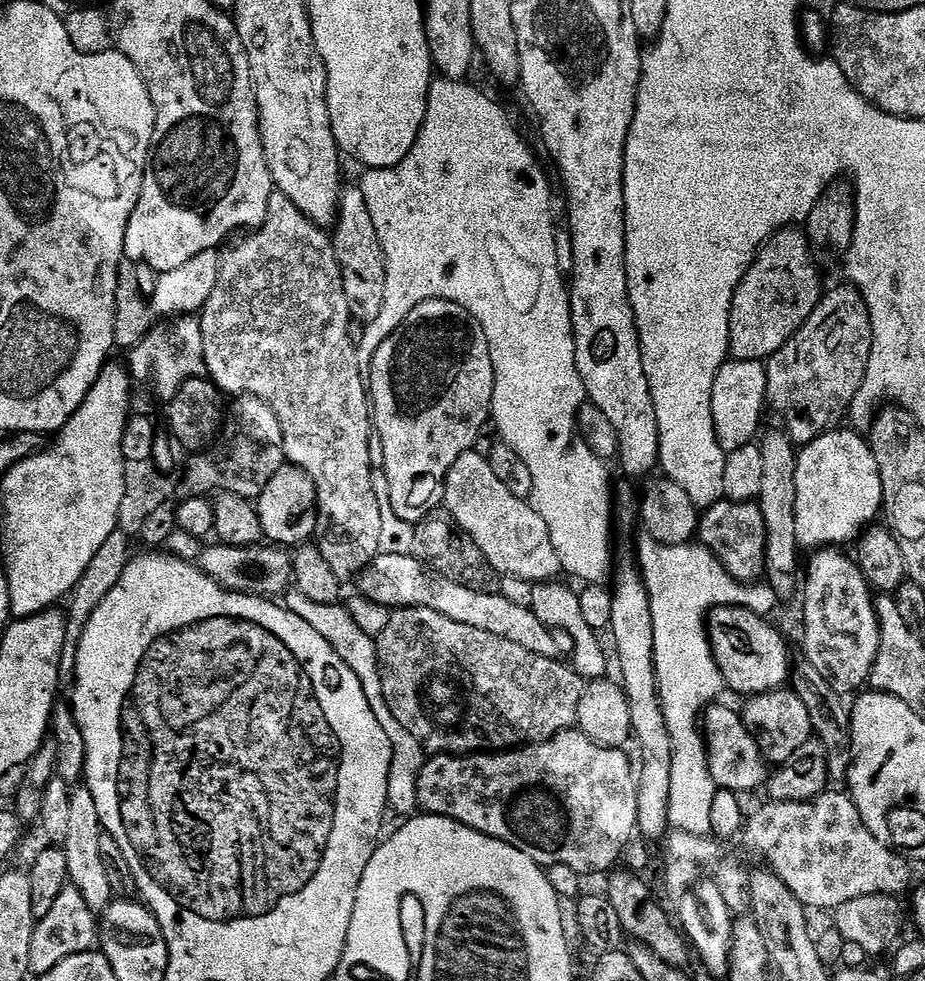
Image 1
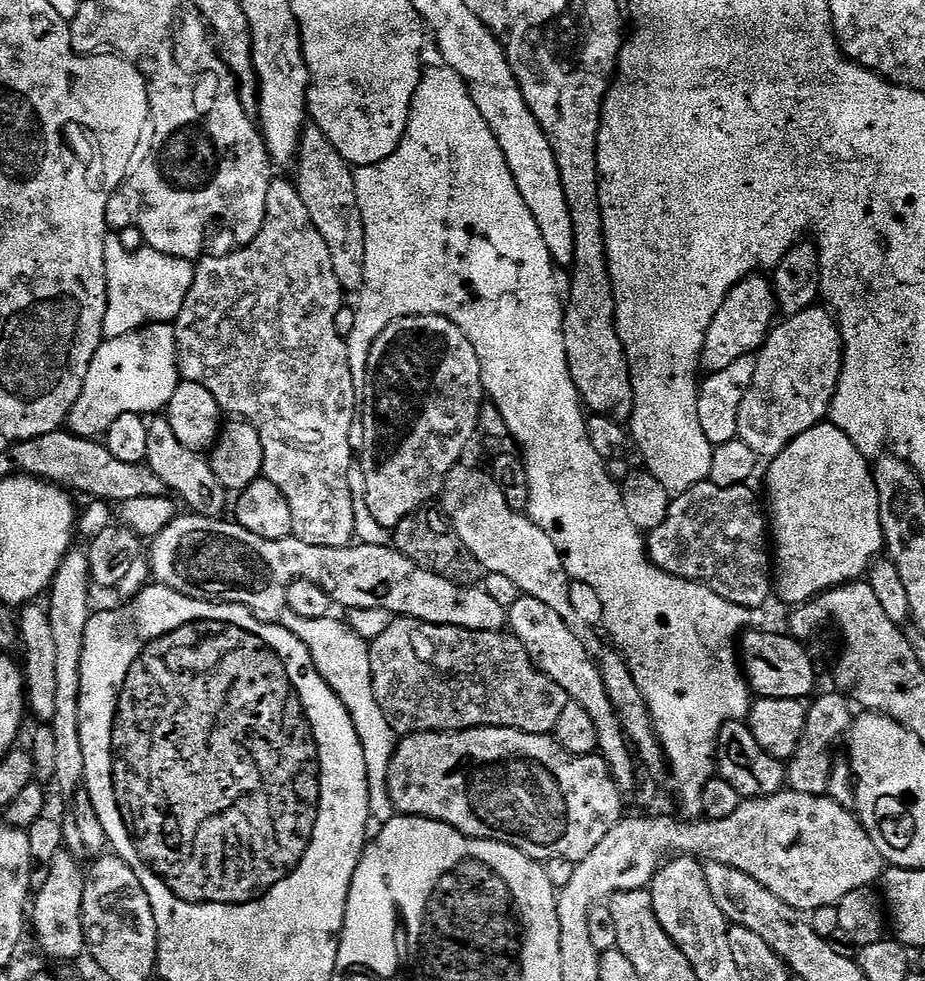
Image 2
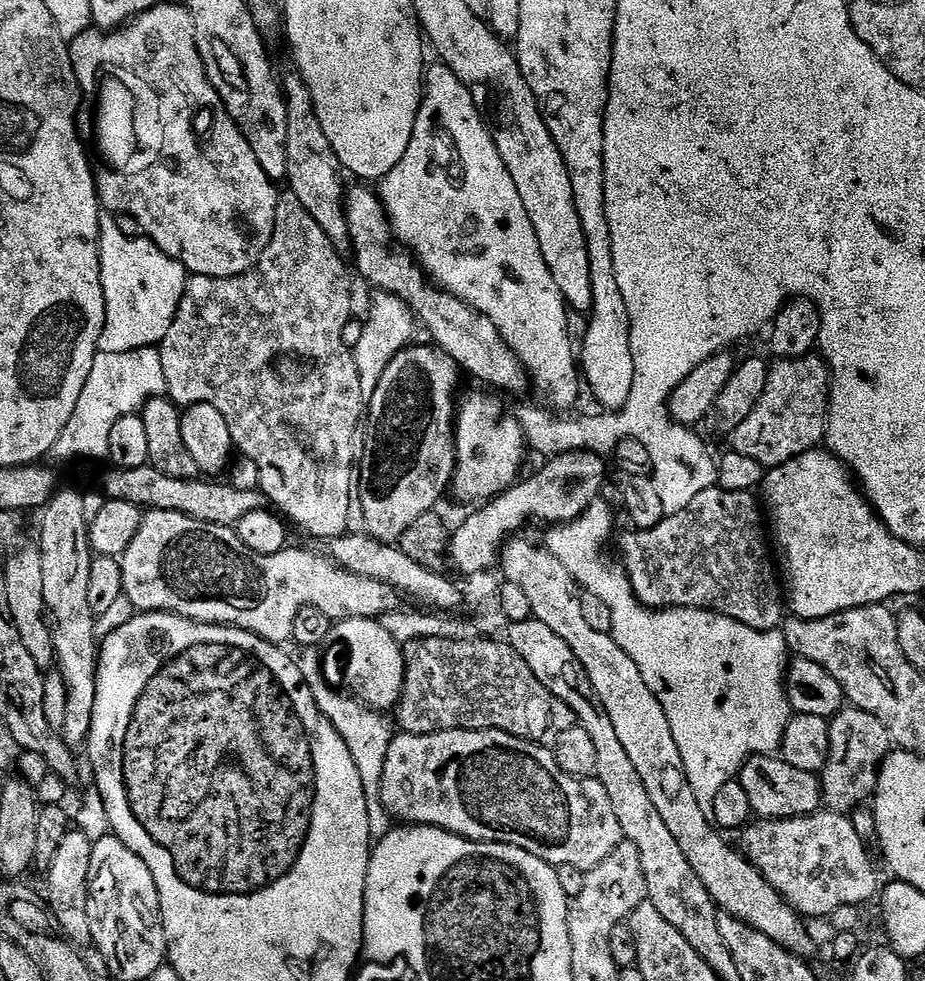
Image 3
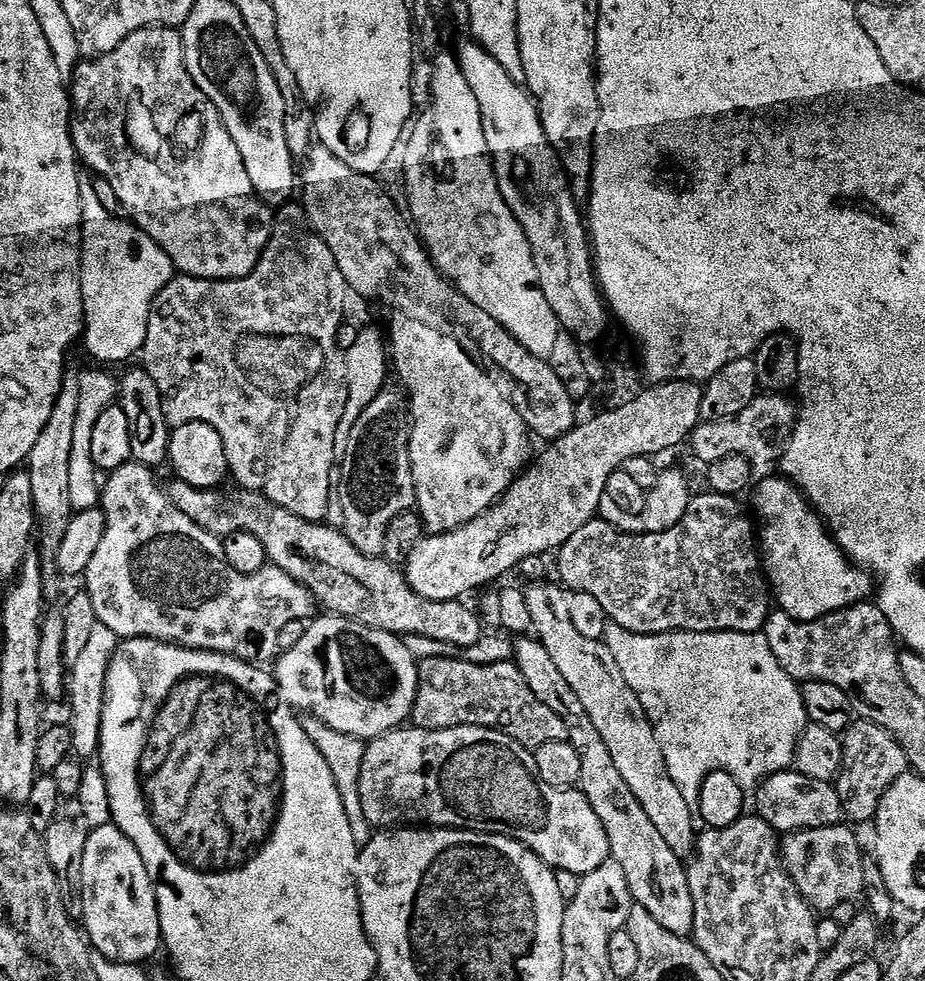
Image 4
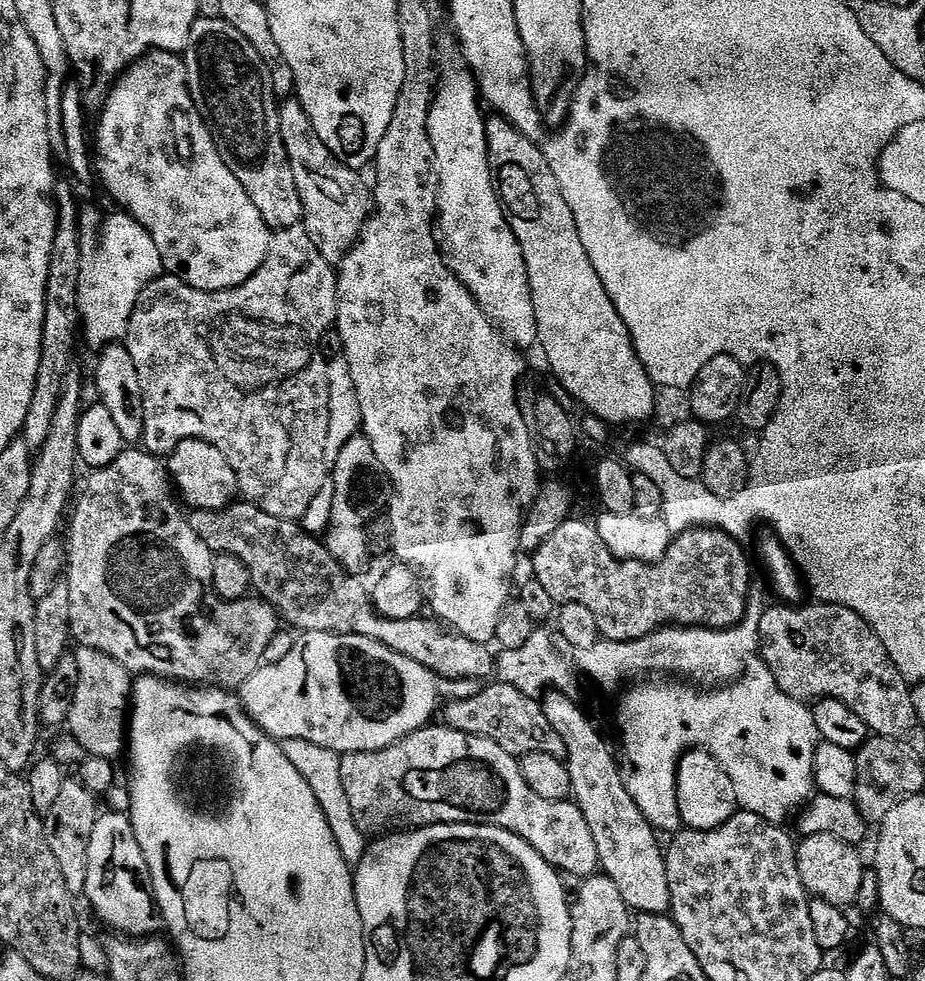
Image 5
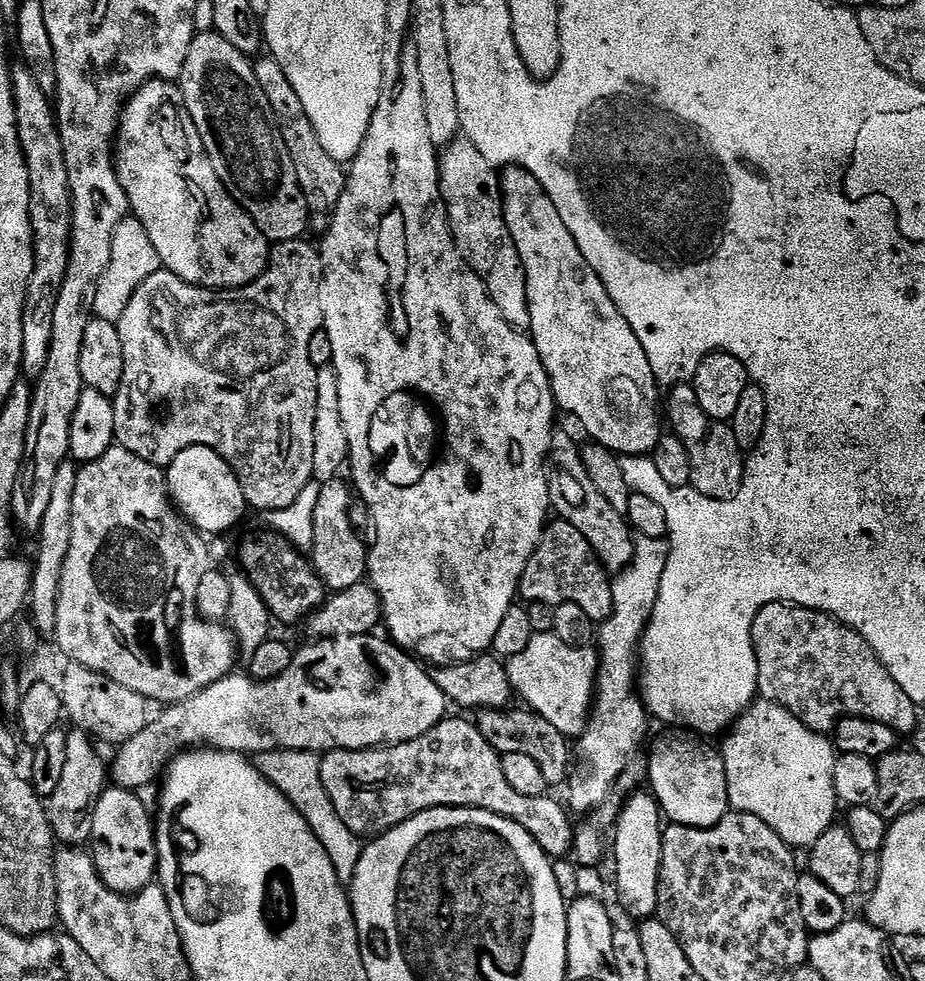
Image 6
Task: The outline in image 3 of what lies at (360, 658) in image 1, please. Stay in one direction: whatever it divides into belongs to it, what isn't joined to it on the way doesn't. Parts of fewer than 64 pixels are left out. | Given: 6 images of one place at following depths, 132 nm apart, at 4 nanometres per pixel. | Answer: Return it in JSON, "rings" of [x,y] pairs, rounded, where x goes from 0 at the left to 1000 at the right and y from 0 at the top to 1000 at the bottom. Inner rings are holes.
{"rings":[[[330,660],[324,665],[326,667],[321,668],[320,671],[323,685],[328,689],[329,696],[335,699],[344,724],[359,737],[361,744],[365,746],[370,756],[374,758],[381,770],[383,781],[387,783],[387,789],[396,809],[396,830],[400,832],[400,850],[403,857],[408,857],[413,855],[418,848],[423,848],[426,843],[426,837],[413,822],[413,813],[411,812],[413,781],[417,777],[417,769],[422,765],[422,756],[426,746],[425,743],[419,743],[419,738],[411,731],[414,729],[410,725],[399,722],[396,718],[390,718],[388,714],[379,708],[376,708],[376,710],[371,709],[368,705],[362,705],[350,694],[346,665],[343,660]]]}

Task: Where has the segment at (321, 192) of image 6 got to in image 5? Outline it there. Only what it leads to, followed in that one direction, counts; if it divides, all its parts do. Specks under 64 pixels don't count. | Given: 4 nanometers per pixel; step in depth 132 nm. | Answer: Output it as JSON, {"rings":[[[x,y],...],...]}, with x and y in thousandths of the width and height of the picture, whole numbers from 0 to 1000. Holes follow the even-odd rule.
{"rings":[[[319,100],[302,107],[303,140],[314,161],[314,173],[318,173],[318,190],[326,202],[326,225],[339,251],[361,271],[366,271],[382,253],[394,234],[394,228],[404,215],[404,196],[394,189],[394,183],[384,171],[375,171],[362,157],[344,141],[335,116]]]}

